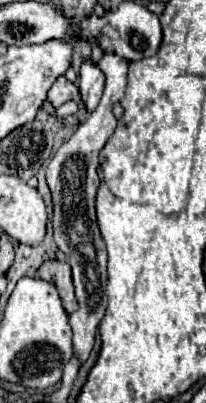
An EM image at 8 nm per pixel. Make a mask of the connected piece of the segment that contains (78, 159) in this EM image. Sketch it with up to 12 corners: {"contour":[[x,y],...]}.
{"contour":[[99,60],[105,92],[53,154],[55,242],[79,308],[73,354],[87,362],[107,308],[107,250],[95,218],[99,152],[129,62]]}

